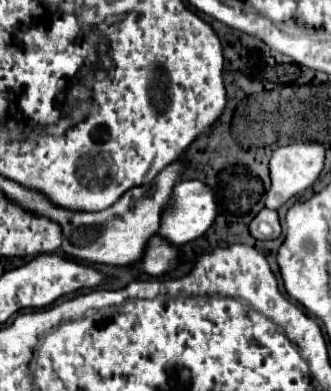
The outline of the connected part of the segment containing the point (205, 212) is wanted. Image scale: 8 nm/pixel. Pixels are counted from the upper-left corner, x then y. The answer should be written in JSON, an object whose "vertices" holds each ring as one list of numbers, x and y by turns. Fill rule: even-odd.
{"vertices":[[186,180,186,182,180,182,180,184,174,186,174,190,170,194,170,200,168,200,168,204,166,204,164,212,162,212,160,228,158,228,156,234,160,238,166,238,168,244,180,246,180,244,192,242,198,236,202,236,212,226,214,218,216,218,216,208,214,208,212,190,200,180]]}

